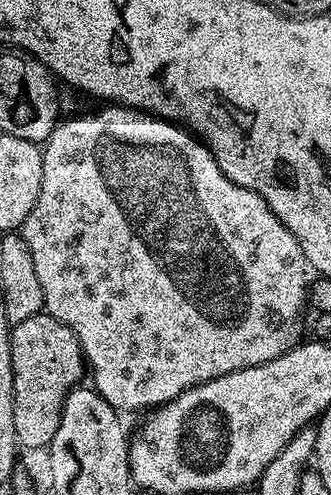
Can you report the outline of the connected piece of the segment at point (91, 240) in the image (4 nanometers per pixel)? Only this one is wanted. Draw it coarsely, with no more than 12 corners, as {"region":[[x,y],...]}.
{"region":[[61,119],[22,229],[121,414],[301,343],[302,246],[187,127]]}

